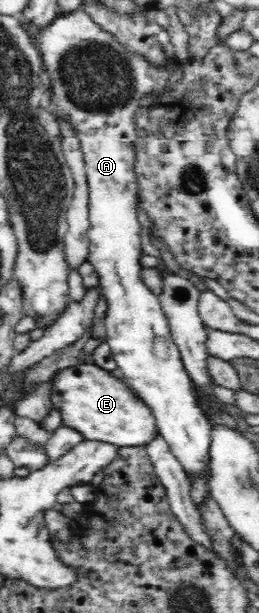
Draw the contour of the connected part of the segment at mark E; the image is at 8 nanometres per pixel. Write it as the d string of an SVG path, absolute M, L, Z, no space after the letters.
M77 363L55 371L51 378L51 405L59 412L61 425L79 431L84 439L108 441L117 447L143 445L157 433L155 418L147 404L139 398L117 373L95 364Z

